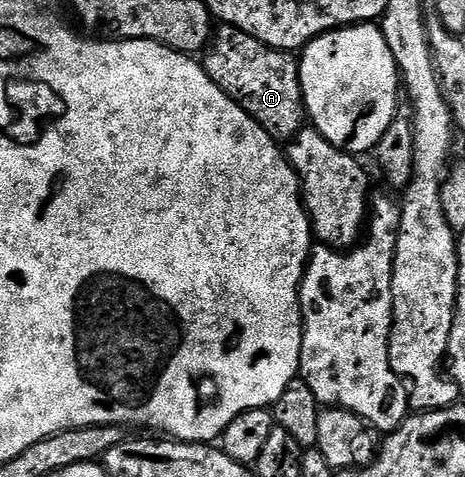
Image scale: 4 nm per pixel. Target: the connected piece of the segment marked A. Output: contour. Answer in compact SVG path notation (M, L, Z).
M222 25L214 33L203 54L203 65L207 76L219 84L222 92L235 104L243 107L254 120L278 143L288 143L300 130L306 129L307 115L305 113L305 97L301 87L301 68L296 53L288 50L276 50L251 36L247 32L237 30L233 26Z

